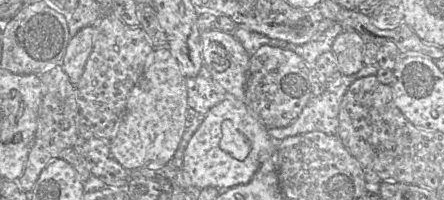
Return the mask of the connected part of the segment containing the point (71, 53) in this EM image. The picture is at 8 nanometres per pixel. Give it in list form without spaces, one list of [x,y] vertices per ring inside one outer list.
[[[86,26],[69,39],[61,66],[71,83],[77,85],[94,44],[95,26]]]

